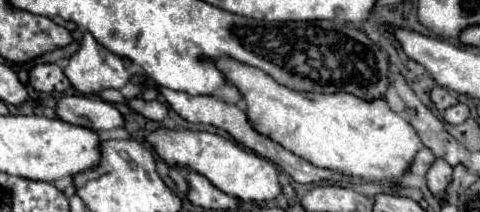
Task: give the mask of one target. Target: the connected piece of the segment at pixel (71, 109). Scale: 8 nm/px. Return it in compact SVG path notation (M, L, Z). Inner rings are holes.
M88 95L62 97L58 101L56 113L66 123L96 131L110 131L124 127L122 113L112 103L102 101L100 97L88 97Z

